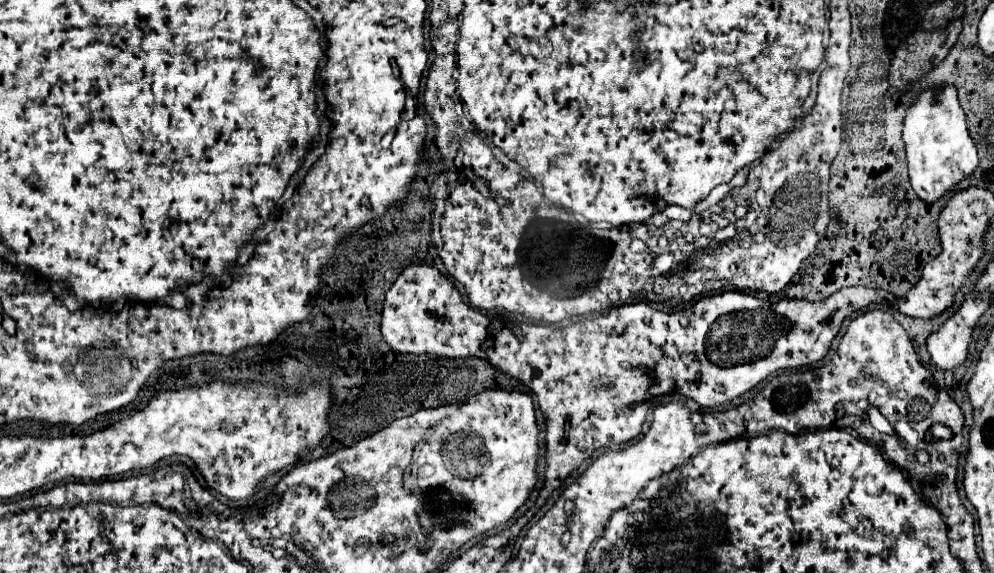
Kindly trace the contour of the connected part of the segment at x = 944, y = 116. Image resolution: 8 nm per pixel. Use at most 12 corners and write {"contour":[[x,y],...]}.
{"contour":[[952,84],[904,116],[912,188],[936,202],[978,166]]}

